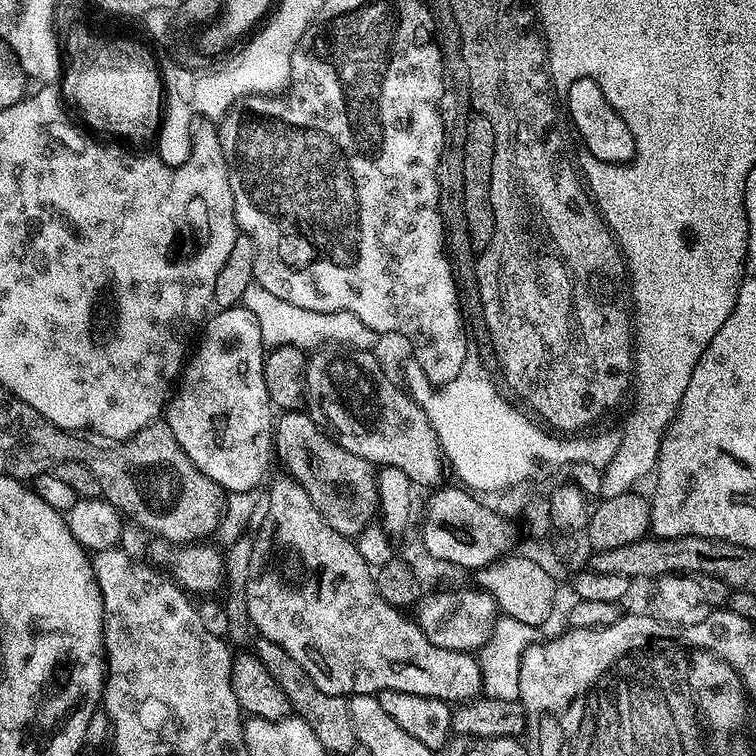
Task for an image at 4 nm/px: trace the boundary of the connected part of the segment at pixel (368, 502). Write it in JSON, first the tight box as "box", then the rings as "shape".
{"box":[274,410,378,538],"shape":[[[284,410],[274,420],[274,456],[277,461],[284,463],[284,468],[289,477],[295,483],[310,494],[310,502],[318,506],[318,514],[334,530],[338,530],[344,536],[352,538],[359,534],[370,521],[377,515],[378,501],[376,498],[376,477],[373,465],[368,464],[358,454],[350,454],[350,450],[342,450],[333,437],[329,436],[323,429],[317,427],[312,417],[304,410]]]}

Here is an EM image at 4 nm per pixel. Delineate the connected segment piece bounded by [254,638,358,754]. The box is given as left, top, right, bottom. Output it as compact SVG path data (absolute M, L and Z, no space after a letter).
M263 638L257 639L257 641L254 654L260 659L262 666L266 666L266 670L270 670L274 682L278 682L278 686L282 686L286 698L292 704L292 712L306 721L310 730L314 730L314 734L318 734L318 742L322 742L325 753L347 754L358 742L354 722L350 718L348 700L342 696L326 694L326 690L318 690L314 678L310 678L310 674L306 674L306 670L302 670L302 666L298 662L294 662L290 658L290 654L286 654L286 650L282 650L282 646Z

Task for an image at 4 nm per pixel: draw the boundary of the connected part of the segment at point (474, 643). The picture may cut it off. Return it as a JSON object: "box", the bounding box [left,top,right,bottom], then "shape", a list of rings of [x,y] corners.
{"box":[418,586,498,653],"shape":[[[470,586],[461,592],[440,592],[437,596],[427,596],[419,601],[418,623],[430,642],[434,642],[434,646],[475,653],[491,638],[498,619],[498,609],[496,600],[488,592],[480,587]]]}

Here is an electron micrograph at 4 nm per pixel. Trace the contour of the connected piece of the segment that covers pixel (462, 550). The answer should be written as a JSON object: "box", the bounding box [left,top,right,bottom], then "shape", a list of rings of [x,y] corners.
{"box":[418,486,508,570],"shape":[[[463,486],[444,487],[437,487],[431,493],[433,496],[424,504],[424,521],[421,522],[420,534],[418,533],[420,544],[434,558],[453,564],[460,570],[477,570],[499,560],[508,544],[505,517],[496,508],[487,508],[480,501],[483,499],[477,498]]]}

